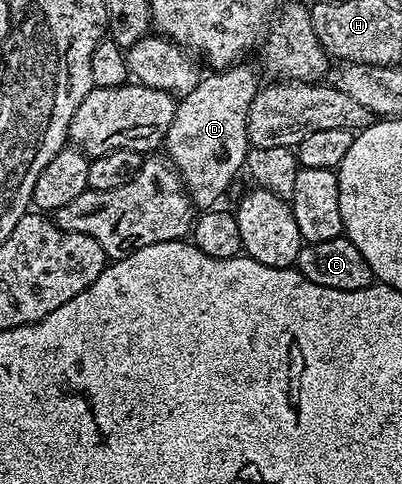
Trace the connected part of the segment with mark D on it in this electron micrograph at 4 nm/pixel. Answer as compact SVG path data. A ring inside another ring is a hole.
M236 64L233 66L228 66L226 70L220 70L218 72L208 73L198 84L197 88L193 88L193 92L182 95L178 99L175 115L173 116L173 124L169 124L169 132L165 139L165 154L169 159L172 166L175 167L175 171L179 173L179 178L183 182L183 187L187 189L187 197L191 199L192 203L199 208L211 208L216 205L215 202L227 189L231 186L231 181L238 176L239 170L241 171L246 167L247 164L247 151L249 149L249 143L247 140L247 107L250 106L251 101L255 99L255 93L261 88L261 81L259 82L260 71L253 67L247 66L248 64Z

